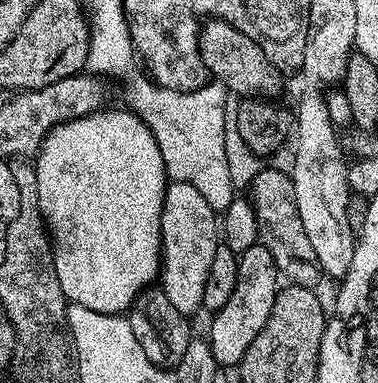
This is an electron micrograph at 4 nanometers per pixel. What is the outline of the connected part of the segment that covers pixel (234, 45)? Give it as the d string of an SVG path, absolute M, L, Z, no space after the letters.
M206 19L201 25L199 38L199 54L205 63L205 69L216 83L224 84L232 95L238 98L277 98L281 92L282 69L276 68L259 50L259 42L251 42L243 30L235 30L235 26L226 20Z

